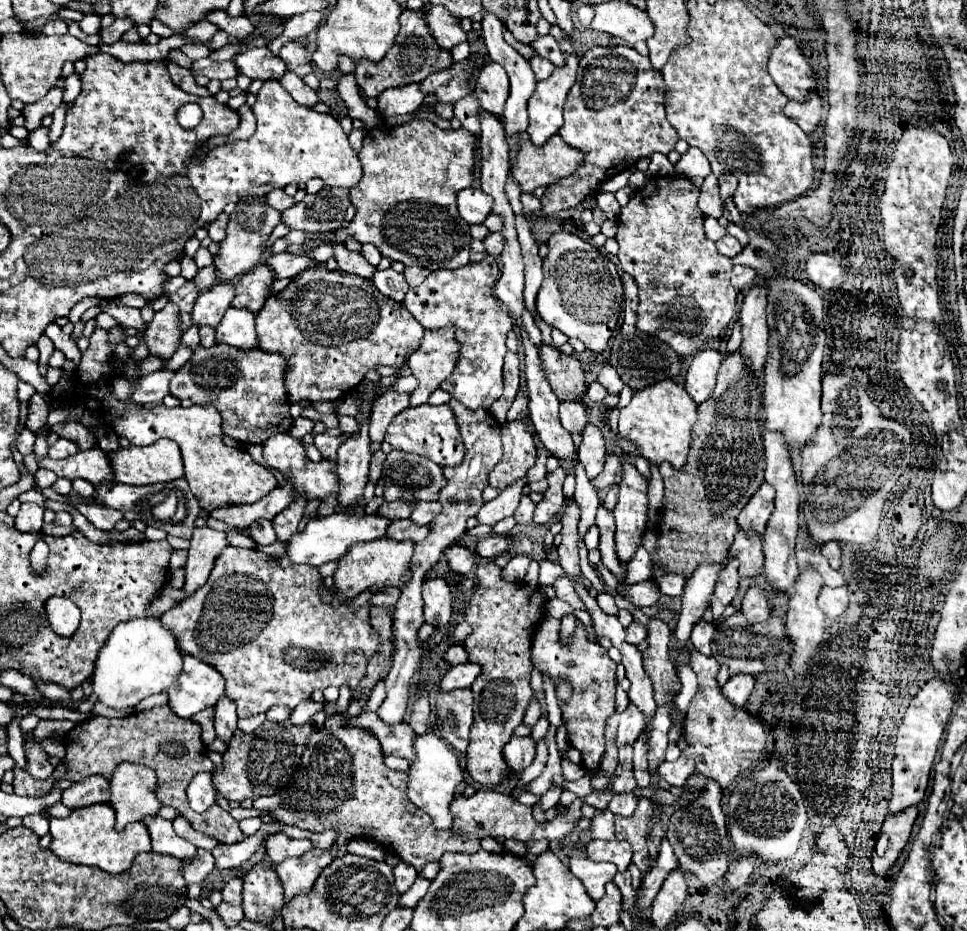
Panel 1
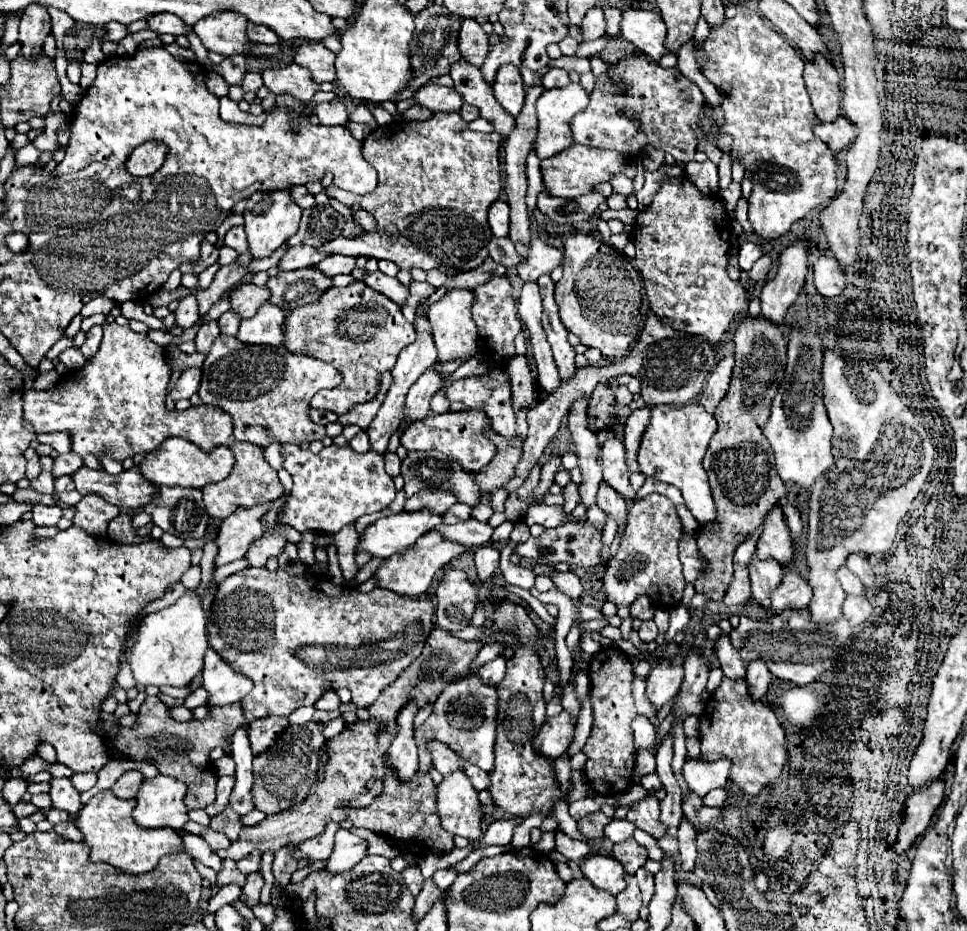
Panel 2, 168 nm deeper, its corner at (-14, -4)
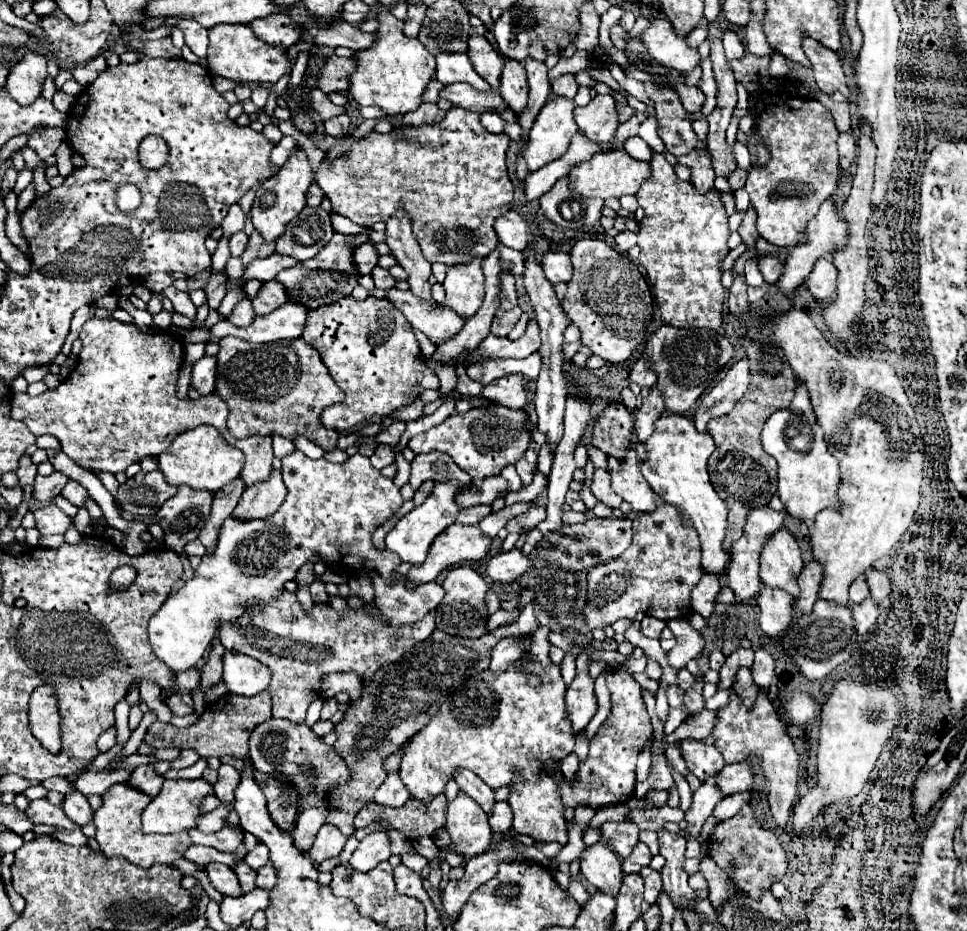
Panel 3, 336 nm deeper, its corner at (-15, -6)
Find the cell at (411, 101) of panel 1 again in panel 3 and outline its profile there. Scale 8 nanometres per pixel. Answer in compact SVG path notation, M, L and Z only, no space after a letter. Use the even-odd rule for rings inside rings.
M456 83L456 85L444 87L442 93L440 93L440 97L452 101L452 105L464 107L464 109L474 111L474 113L494 111L504 121L518 121L518 113L512 113L512 109L508 109L508 103L500 97L498 91L480 93L478 89L474 89L468 83Z

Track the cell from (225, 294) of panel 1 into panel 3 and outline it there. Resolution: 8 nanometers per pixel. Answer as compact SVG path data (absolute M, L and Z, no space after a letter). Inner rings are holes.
M272 279L272 281L268 281L260 287L260 291L258 291L256 299L252 301L252 305L254 305L254 311L258 315L264 315L264 313L270 313L270 311L278 309L286 301L288 301L288 293L286 293L284 285L280 285L280 281Z

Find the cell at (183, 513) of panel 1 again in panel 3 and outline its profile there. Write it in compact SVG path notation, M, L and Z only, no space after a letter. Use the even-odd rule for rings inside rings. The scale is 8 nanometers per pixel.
M182 485L178 487L178 493L160 507L156 517L166 533L164 543L168 549L182 553L184 545L198 537L198 531L210 515L212 499L212 491L196 491Z

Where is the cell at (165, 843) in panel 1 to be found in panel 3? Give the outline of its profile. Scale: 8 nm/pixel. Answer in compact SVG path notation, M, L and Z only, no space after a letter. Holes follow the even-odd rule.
M212 863L212 865L206 867L206 871L208 871L208 877L210 877L210 883L222 895L226 895L226 897L240 897L240 895L244 895L242 887L238 883L238 877L236 877L236 873L232 873L230 867L220 865L220 863Z

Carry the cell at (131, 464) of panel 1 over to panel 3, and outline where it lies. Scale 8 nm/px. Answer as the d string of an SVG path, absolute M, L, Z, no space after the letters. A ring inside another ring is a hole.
M200 425L198 429L180 433L172 441L172 445L162 455L158 455L158 471L162 471L166 481L174 487L188 485L192 489L218 491L224 485L228 485L232 479L236 479L242 467L244 467L244 453L232 447L210 425Z

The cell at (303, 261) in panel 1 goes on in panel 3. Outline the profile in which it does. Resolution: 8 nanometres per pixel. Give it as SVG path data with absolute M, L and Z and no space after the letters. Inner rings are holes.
M368 241L368 243L364 243L362 247L358 247L356 251L354 251L354 261L356 261L356 267L358 267L358 273L362 273L362 275L368 275L368 273L372 273L372 269L378 265L378 253L376 253L376 249L374 249L374 245Z

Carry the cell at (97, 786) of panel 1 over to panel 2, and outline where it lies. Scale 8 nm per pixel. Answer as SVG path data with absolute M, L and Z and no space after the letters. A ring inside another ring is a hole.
M127 771L117 779L117 783L111 787L111 791L119 799L133 799L137 795L137 789L143 779L145 777L139 771Z

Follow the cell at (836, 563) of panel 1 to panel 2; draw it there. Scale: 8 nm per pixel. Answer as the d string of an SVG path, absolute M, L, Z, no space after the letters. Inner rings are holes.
M855 553L855 555L849 555L845 567L851 569L851 571L865 583L865 587L871 587L871 585L873 585L875 577L873 577L873 571L871 571L871 567L869 567L869 563L867 563L865 557L861 557L861 555L857 555L857 553Z

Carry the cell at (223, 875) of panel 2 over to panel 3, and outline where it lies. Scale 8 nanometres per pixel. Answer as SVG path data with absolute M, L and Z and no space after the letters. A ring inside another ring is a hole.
M240 861L234 871L236 871L238 881L240 881L240 885L242 885L242 889L244 889L246 893L256 887L256 871L252 871L244 861Z

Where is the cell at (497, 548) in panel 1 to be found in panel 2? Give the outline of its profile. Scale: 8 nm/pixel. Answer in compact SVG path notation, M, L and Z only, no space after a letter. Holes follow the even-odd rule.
M567 521L563 523L563 527L547 529L541 537L529 537L525 543L519 543L515 547L515 553L519 557L527 557L535 561L541 559L541 563L549 563L549 565L565 561L571 567L597 567L611 557L609 547L601 545L601 529L593 527L589 521Z

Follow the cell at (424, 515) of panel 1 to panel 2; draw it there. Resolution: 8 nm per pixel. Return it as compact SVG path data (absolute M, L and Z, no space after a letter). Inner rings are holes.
M455 503L447 513L441 515L443 523L457 523L457 521L463 521L469 517L471 517L471 507L467 507L463 503Z

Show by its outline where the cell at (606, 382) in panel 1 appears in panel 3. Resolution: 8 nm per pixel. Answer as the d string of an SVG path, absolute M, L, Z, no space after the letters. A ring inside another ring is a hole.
M640 357L636 363L634 363L634 367L632 367L632 371L630 371L630 377L628 377L628 381L630 383L636 383L636 385L644 385L644 387L652 387L654 383L656 383L656 373L654 373L654 369L650 369L650 359L648 357Z

